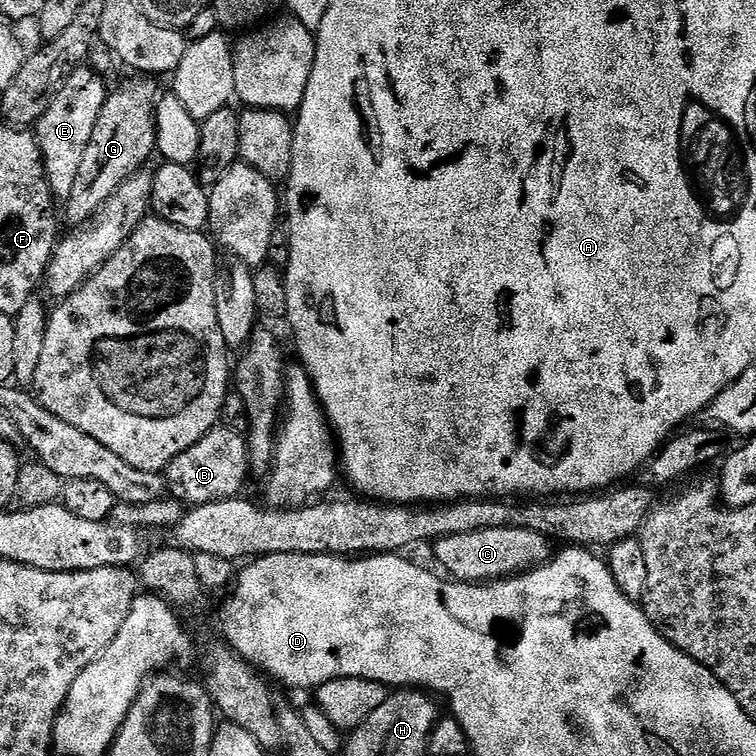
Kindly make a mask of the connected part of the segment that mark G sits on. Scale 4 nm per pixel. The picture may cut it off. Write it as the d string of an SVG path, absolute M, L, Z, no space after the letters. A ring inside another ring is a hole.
M136 78L120 89L109 91L106 102L102 106L102 114L98 114L98 123L94 126L94 134L90 138L90 146L86 146L86 155L82 158L82 166L74 181L74 190L70 190L70 198L66 201L69 225L79 226L92 218L100 209L102 202L126 182L135 172L141 171L144 164L156 152L156 92L155 79Z

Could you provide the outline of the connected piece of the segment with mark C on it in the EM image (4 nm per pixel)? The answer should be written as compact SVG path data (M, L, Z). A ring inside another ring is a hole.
M506 528L500 530L474 530L470 534L444 536L435 541L436 560L445 568L453 581L465 584L483 584L494 580L507 580L521 572L540 568L550 558L549 537L534 534L534 530Z

